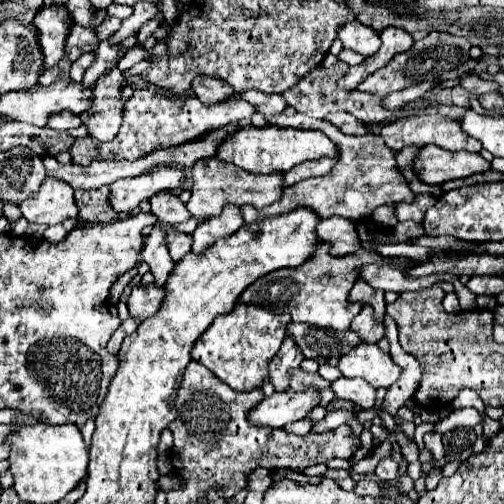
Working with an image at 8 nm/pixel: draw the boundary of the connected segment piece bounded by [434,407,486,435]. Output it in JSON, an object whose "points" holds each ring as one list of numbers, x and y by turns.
{"points":[[468,407,468,409,454,409,446,419,438,421,434,425,434,431,438,431,440,435,448,433,450,429,454,427,476,427,476,425,482,425,484,423,484,413]]}

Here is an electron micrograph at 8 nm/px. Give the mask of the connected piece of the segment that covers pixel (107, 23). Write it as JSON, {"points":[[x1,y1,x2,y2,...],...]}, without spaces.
{"points":[[107,16,104,22,95,28,100,42,111,37,120,28,121,24,121,19]]}

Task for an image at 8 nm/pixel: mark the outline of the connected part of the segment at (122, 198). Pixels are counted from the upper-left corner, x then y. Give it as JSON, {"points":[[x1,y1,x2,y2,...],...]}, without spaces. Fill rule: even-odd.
{"points":[[158,167,146,175,118,179,110,185,110,205,116,213,130,213,158,191,174,191,182,187,184,179,186,175,180,167]]}

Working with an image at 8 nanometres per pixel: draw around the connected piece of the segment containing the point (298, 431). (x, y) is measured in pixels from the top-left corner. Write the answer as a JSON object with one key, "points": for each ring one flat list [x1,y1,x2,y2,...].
{"points":[[302,419,302,421,294,421,294,423,286,425,284,431,294,433,294,435,308,435,308,433,310,433,310,427,312,427,312,423,306,421,306,419]]}

